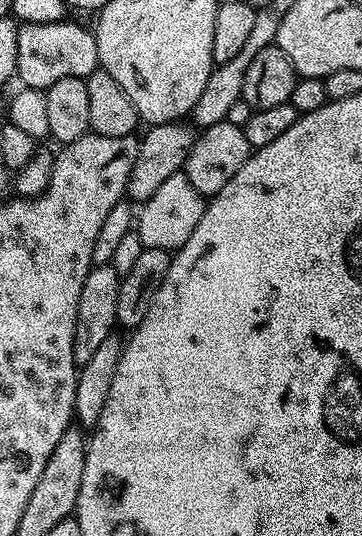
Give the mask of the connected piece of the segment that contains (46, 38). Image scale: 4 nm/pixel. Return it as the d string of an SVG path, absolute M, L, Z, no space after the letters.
M72 19L55 23L22 24L18 31L16 80L27 89L46 91L59 79L71 76L87 78L99 68L97 38L92 28L84 29Z

